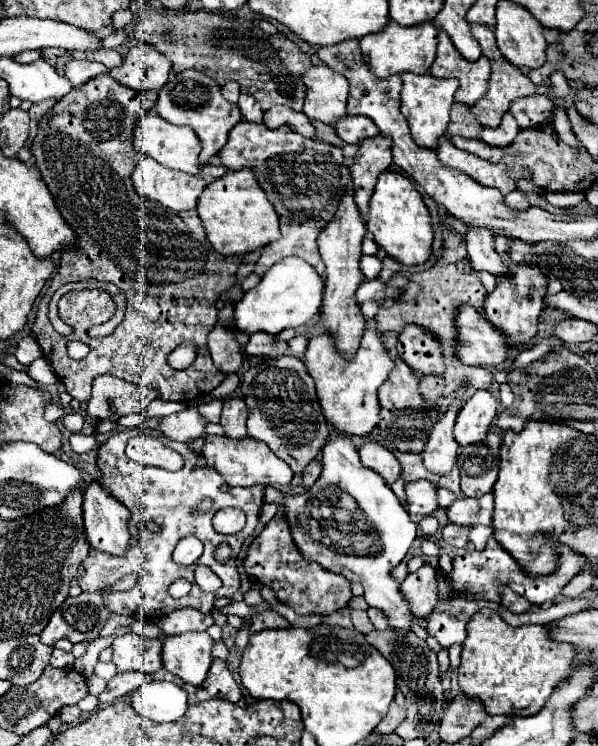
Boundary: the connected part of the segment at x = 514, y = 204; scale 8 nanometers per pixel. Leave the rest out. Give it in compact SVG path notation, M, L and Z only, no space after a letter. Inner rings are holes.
M519 190L509 192L509 194L505 196L505 204L507 204L511 210L519 210L519 212L523 212L523 210L529 210L529 208L531 208L531 204L529 204L527 196L525 196L523 192L519 192Z

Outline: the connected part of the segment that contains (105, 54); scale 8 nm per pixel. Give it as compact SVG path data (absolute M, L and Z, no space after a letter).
M95 50L95 52L87 52L87 58L89 60L95 60L95 62L101 62L107 68L121 66L121 62L123 62L123 58L119 56L119 52L115 52L115 50Z

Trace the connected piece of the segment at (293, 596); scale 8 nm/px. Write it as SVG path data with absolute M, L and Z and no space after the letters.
M279 510L275 518L263 528L263 532L251 542L243 566L247 574L273 588L279 602L291 606L297 614L331 614L339 608L345 608L353 596L349 582L343 576L323 570L317 562L303 558L299 550L295 550L283 510Z

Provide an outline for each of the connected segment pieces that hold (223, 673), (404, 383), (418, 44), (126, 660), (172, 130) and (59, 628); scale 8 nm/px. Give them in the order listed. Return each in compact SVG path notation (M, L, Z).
M213 660L211 670L207 674L207 678L203 680L203 684L199 686L191 686L191 684L183 684L183 690L189 696L189 704L201 702L201 700L209 700L209 698L225 698L231 700L239 706L247 704L247 698L243 694L243 690L239 688L239 684L233 680L231 672L227 670L227 664L223 660Z
M393 354L395 370L389 374L389 378L379 388L379 402L381 402L381 422L379 422L379 434L387 446L399 452L411 452L421 454L425 450L427 438L431 434L431 428L439 422L441 414L427 404L423 394L419 392L419 374L411 370L399 354Z
M389 20L381 32L367 34L365 38L361 38L359 48L371 72L377 74L379 78L387 78L391 74L401 74L401 72L425 74L431 62L435 60L437 28L433 26L433 22L423 22L417 26L399 26L397 22Z
M127 632L113 640L113 662L119 672L139 670L145 674L153 674L163 670L163 640L161 638L145 638L135 632Z
M149 110L143 114L135 124L135 146L139 152L155 158L159 164L167 168L175 168L189 174L199 174L199 140L195 138L195 132L189 126L175 126L171 122L165 122L155 110Z
M81 592L79 596L69 596L51 616L47 628L41 632L41 640L53 646L57 640L67 638L69 642L91 642L99 638L103 624L109 620L111 612L105 606L103 592Z

